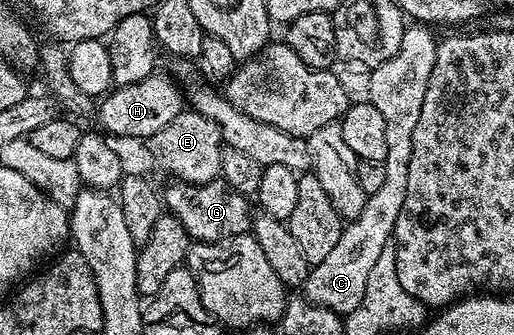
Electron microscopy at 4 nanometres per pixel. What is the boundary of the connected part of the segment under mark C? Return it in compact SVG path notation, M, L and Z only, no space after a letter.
M408 24L401 35L397 55L370 70L366 96L385 118L385 136L389 143L387 159L383 162L385 183L368 196L361 215L344 224L337 247L333 247L321 263L311 267L311 273L301 287L302 296L308 301L340 315L351 313L364 298L369 271L380 258L385 241L394 234L397 215L401 215L401 203L405 203L409 159L413 159L413 127L417 127L417 119L421 119L421 103L425 103L425 87L429 87L429 75L435 62L437 37L430 31L426 24Z

